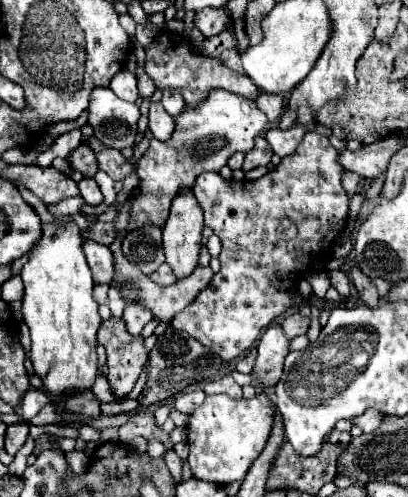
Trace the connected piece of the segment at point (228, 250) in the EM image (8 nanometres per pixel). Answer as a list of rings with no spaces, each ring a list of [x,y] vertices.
[[[308,131],[296,153],[284,157],[282,163],[262,179],[236,183],[224,181],[218,173],[206,171],[196,177],[192,191],[204,211],[204,223],[212,227],[222,241],[222,269],[196,299],[172,319],[172,327],[196,337],[224,361],[232,361],[242,355],[274,319],[294,305],[290,293],[296,279],[290,279],[290,275],[312,271],[312,267],[320,269],[330,259],[332,247],[340,239],[348,219],[348,195],[342,187],[342,165],[338,163],[338,151],[330,145],[328,137]]]

